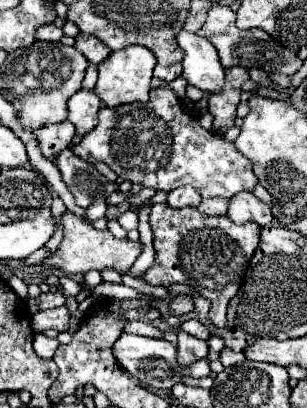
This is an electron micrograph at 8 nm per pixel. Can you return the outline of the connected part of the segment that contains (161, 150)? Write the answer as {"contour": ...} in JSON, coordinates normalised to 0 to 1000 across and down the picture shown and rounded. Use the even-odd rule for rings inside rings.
{"contour":[[[554,203],[495,218],[482,252],[430,252],[391,262],[332,262],[326,301],[274,331],[254,355],[228,360],[280,400],[345,400],[391,439],[456,449],[469,458],[508,458],[515,468],[560,468],[593,453],[625,453],[658,483],[756,483],[782,468],[821,468],[840,439],[821,419],[821,400],[769,365],[762,350],[664,316],[593,257]]]}

